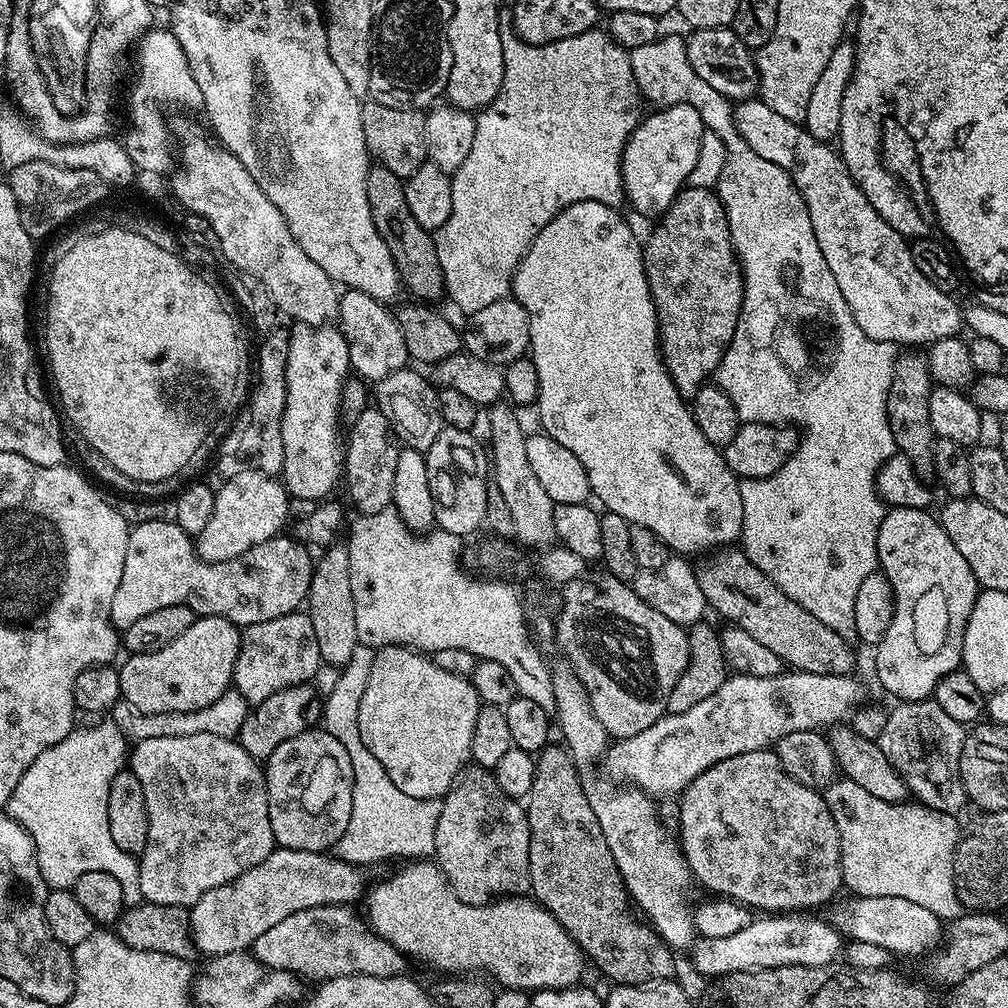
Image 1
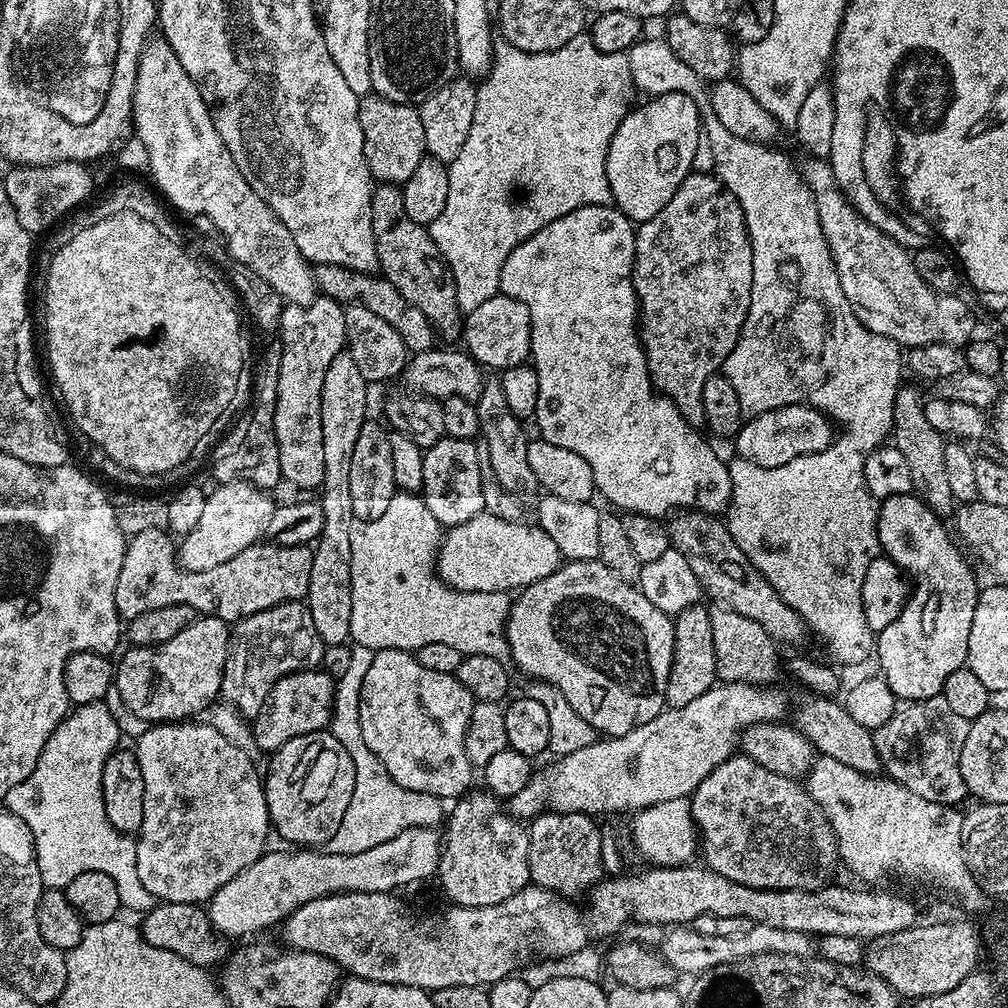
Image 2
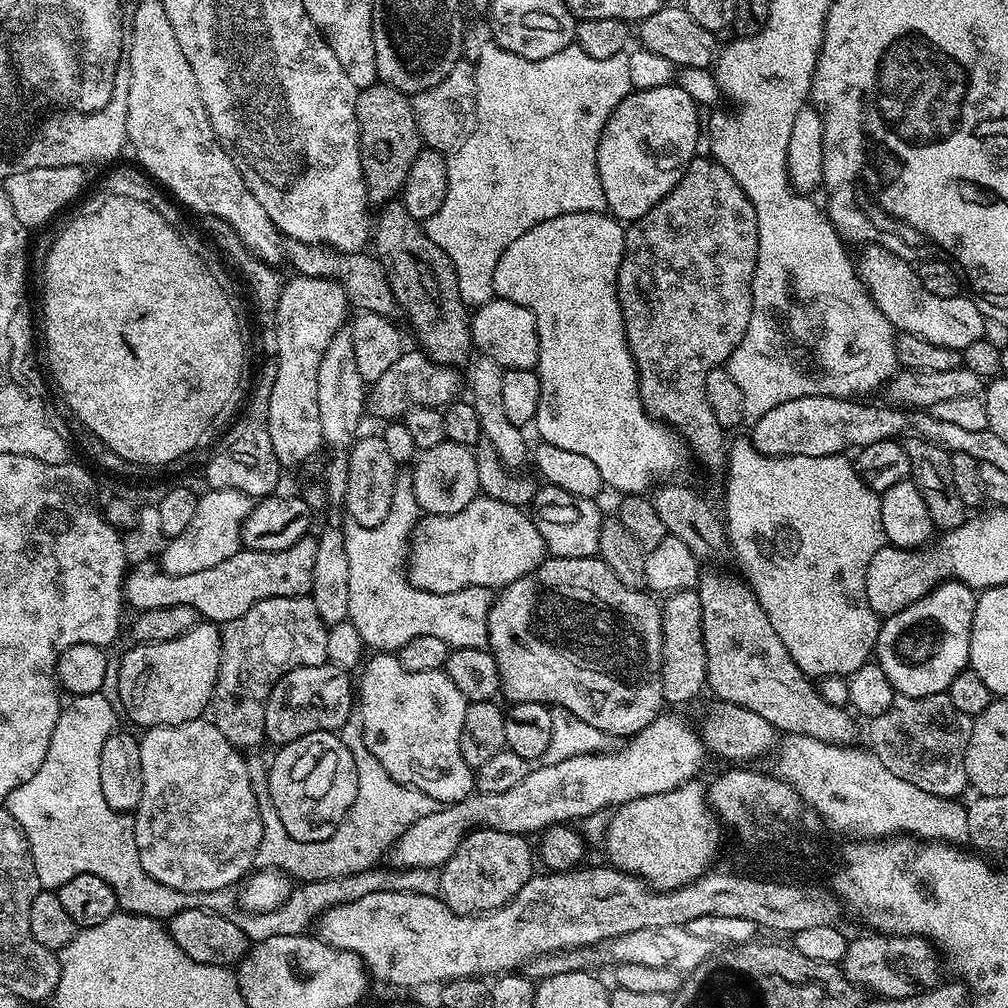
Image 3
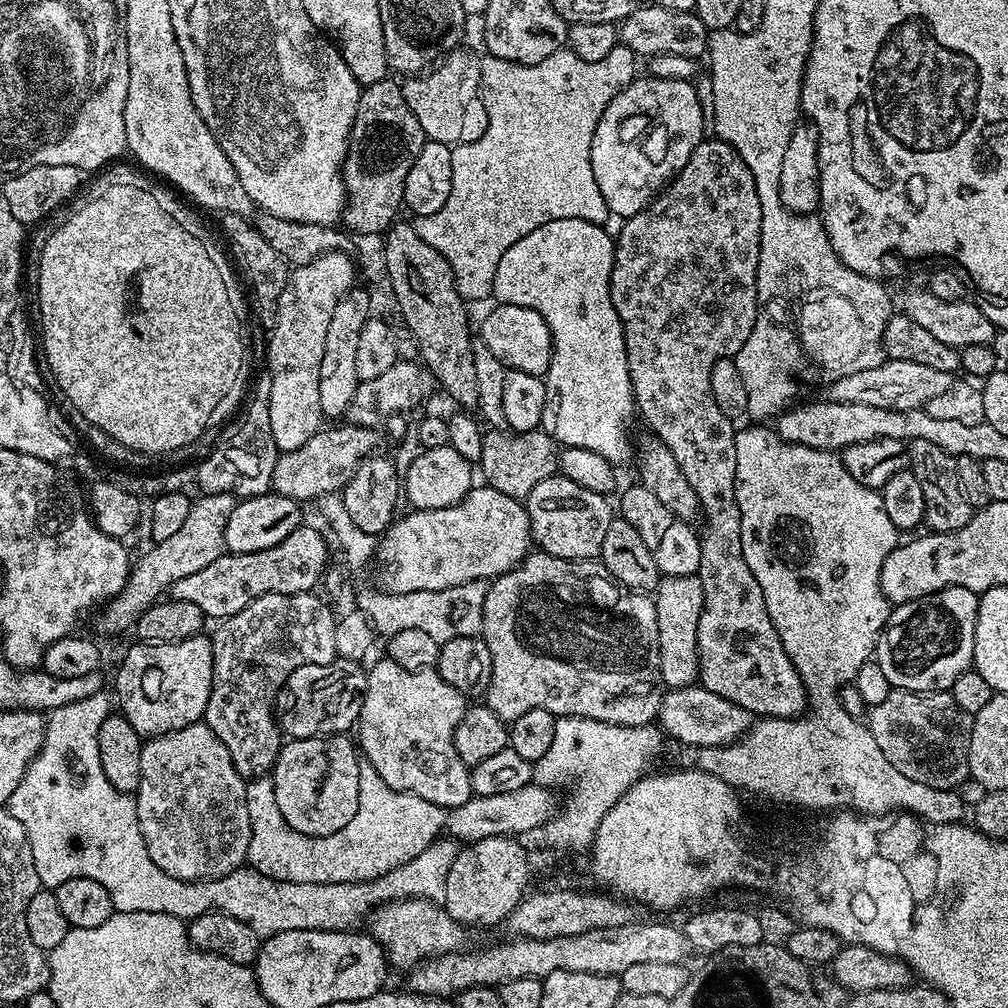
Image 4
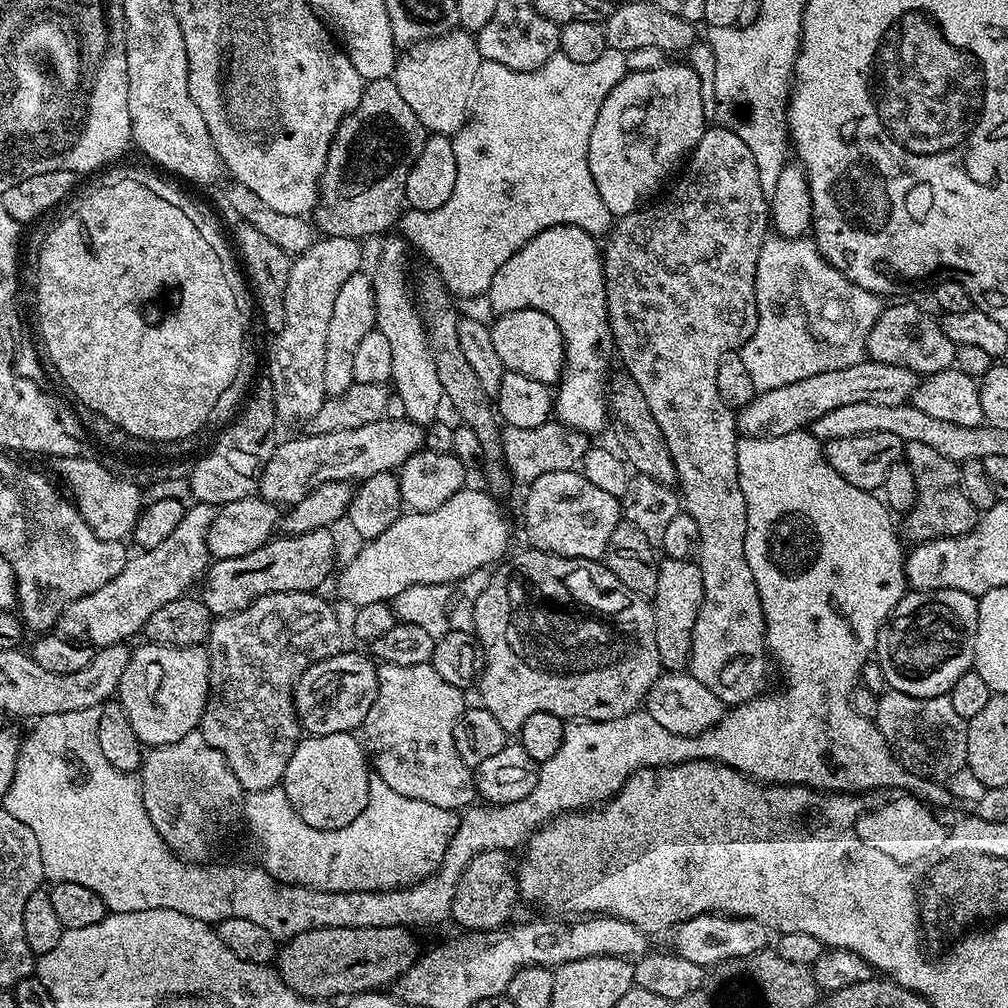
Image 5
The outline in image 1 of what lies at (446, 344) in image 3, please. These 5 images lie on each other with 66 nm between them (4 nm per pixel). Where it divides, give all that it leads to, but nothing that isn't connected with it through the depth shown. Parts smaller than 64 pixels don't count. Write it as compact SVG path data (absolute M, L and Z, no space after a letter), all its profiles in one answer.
M373 163L366 174L366 202L370 202L370 218L374 218L374 230L382 234L382 242L390 250L390 258L394 258L394 266L400 275L401 285L413 292L415 299L420 302L436 302L439 296L445 295L444 275L442 266L438 262L438 250L433 233L427 232L422 226L418 226L418 221L414 219L414 214L410 214L410 206L406 202L406 190L404 180L398 174L386 170L386 166Z

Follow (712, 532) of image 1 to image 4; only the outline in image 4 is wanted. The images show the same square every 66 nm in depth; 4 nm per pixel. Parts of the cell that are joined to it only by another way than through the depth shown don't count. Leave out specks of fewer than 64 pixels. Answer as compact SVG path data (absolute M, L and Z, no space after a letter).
M558 218L554 222L546 222L538 226L538 230L530 230L526 238L518 238L506 254L498 262L498 270L494 270L494 286L492 296L497 301L505 304L517 304L530 310L538 310L542 318L546 318L546 326L550 326L552 335L552 361L548 367L548 372L542 377L546 386L546 406L542 406L542 418L540 419L543 431L548 432L564 448L585 448L594 450L594 454L602 454L614 466L620 466L624 459L631 457L634 452L633 441L628 441L628 423L634 416L634 397L632 395L632 383L630 382L630 370L628 369L628 359L624 349L624 331L620 325L618 314L614 310L614 302L610 294L610 274L614 266L614 254L616 253L616 241L613 233L607 232L604 224L586 222L582 218Z

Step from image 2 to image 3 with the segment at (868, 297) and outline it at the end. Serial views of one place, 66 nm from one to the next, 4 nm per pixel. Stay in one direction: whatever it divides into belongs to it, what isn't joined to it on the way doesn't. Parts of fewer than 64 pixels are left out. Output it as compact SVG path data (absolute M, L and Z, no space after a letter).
M869 243L861 252L864 253L860 260L858 256L859 278L878 310L882 310L897 333L914 334L926 338L926 342L934 342L934 346L953 350L962 350L970 346L970 342L985 339L986 317L977 301L975 304L967 294L954 298L938 298L938 294L930 294L930 290L922 286L915 267L880 244Z

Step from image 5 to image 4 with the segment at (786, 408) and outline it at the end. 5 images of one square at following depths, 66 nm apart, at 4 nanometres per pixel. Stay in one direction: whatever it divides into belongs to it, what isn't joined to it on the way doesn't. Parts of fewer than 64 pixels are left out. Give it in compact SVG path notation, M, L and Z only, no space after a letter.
M885 358L870 370L858 370L858 374L849 374L829 383L826 396L834 402L858 402L862 406L882 406L882 410L914 410L924 408L930 402L930 398L938 398L938 394L950 390L952 383L954 383L953 373L946 370L934 370L934 366L922 366L922 362Z

